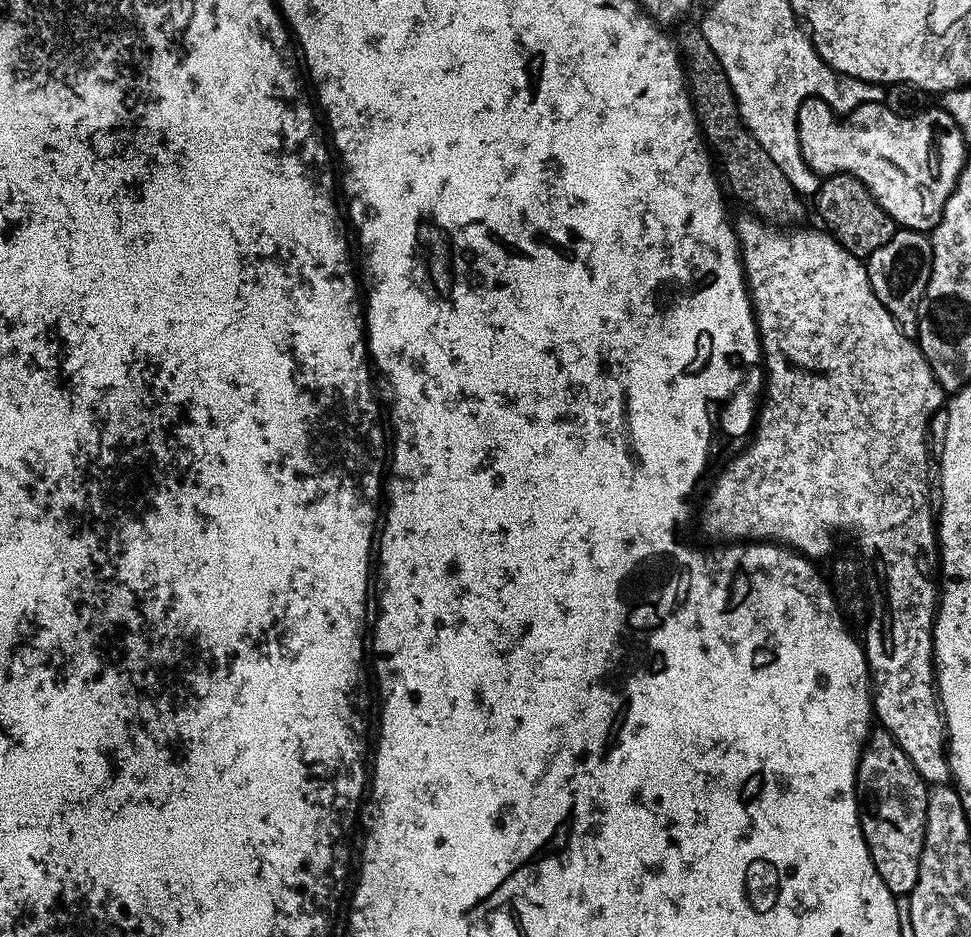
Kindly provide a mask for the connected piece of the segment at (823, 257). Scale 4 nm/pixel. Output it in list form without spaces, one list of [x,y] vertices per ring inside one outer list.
[[[747,214],[739,221],[735,221],[734,227],[736,229],[736,238],[740,242],[740,254],[744,261],[744,275],[748,281],[748,290],[752,297],[752,311],[756,314],[756,323],[760,333],[760,346],[762,349],[762,364],[766,369],[766,383],[762,388],[762,403],[758,408],[758,419],[754,424],[754,435],[747,441],[746,447],[739,454],[727,461],[724,473],[716,480],[716,485],[712,488],[712,493],[708,496],[708,501],[704,504],[704,528],[712,536],[721,536],[721,541],[724,542],[764,542],[772,541],[778,544],[783,544],[797,552],[801,556],[809,558],[817,558],[816,556],[824,556],[832,548],[832,532],[836,532],[840,528],[840,524],[849,524],[852,527],[852,532],[856,535],[856,540],[860,543],[861,557],[868,556],[867,563],[870,565],[870,572],[876,575],[876,580],[880,583],[880,593],[877,594],[876,600],[874,596],[874,615],[871,617],[870,623],[867,625],[868,640],[866,639],[866,655],[868,658],[868,671],[872,678],[872,687],[874,689],[874,716],[877,721],[881,720],[883,731],[889,732],[891,736],[898,742],[898,746],[910,758],[910,762],[918,770],[918,774],[929,785],[945,783],[945,768],[946,768],[946,744],[942,736],[942,709],[938,703],[938,689],[936,687],[937,669],[934,667],[934,657],[932,655],[932,626],[936,623],[936,614],[938,611],[938,584],[931,580],[931,576],[938,572],[938,520],[934,515],[934,500],[928,497],[928,416],[932,416],[936,411],[943,409],[946,404],[946,393],[940,387],[940,383],[934,378],[932,373],[932,365],[929,364],[925,358],[924,353],[920,351],[920,345],[915,339],[912,340],[907,336],[907,331],[902,330],[901,325],[896,323],[890,313],[882,306],[882,302],[878,302],[878,298],[874,294],[874,290],[870,286],[870,278],[868,277],[868,270],[865,261],[861,257],[850,254],[845,248],[836,241],[836,237],[827,230],[816,228],[796,228],[793,232],[783,232],[783,227],[773,226],[771,223],[765,222],[763,219],[757,218],[755,215]]]

